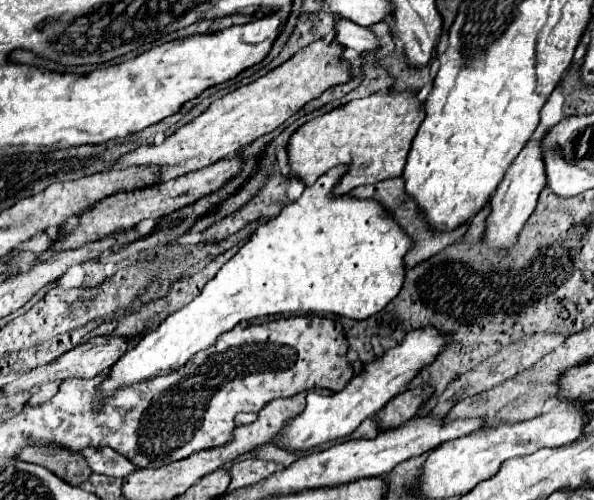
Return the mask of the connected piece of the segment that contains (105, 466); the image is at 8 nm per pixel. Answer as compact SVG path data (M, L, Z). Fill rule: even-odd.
M88 448L80 452L88 466L96 472L96 474L104 474L104 476L112 476L112 478L124 478L130 472L134 472L132 462L128 462L122 454L114 452L112 448Z

